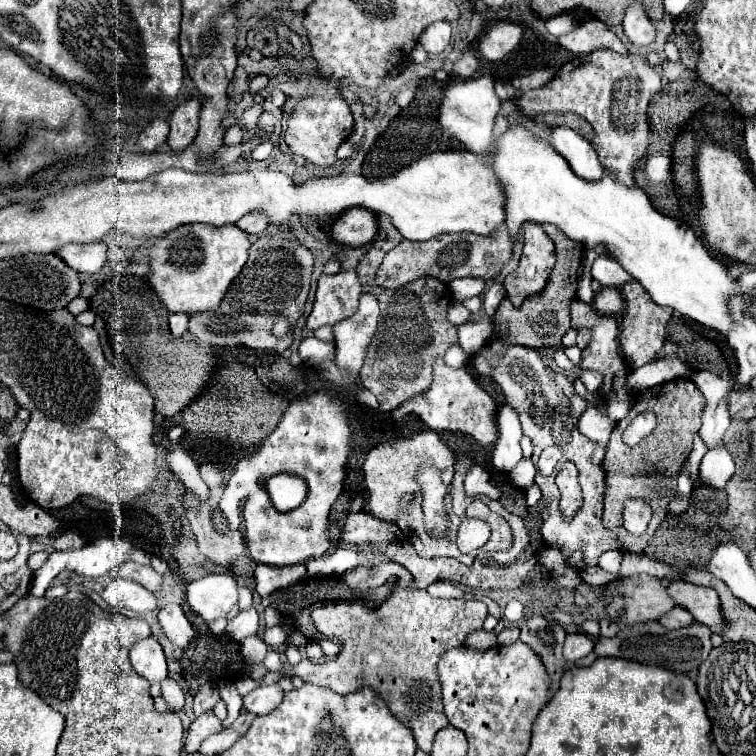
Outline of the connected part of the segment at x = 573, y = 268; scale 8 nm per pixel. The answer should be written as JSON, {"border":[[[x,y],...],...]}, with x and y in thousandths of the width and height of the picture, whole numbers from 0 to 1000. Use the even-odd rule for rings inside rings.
{"border":[[[729,296],[718,299],[718,304],[734,320],[737,349],[729,360],[721,381],[713,389],[694,394],[694,399],[687,407],[681,407],[671,394],[660,402],[652,423],[660,431],[660,442],[663,442],[660,447],[668,458],[687,455],[687,458],[700,458],[700,460],[739,460],[742,447],[755,434],[753,405],[763,392],[763,368],[766,368],[769,344],[771,344],[771,325],[753,317],[747,310],[742,310],[739,302],[731,302]]]}

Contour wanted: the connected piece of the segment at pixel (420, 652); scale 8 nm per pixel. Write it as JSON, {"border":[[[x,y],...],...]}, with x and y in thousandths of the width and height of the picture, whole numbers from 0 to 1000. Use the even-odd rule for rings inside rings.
{"border":[[[530,754],[517,788],[493,810],[476,795],[446,796],[417,802],[411,817],[426,840],[455,848],[458,854],[443,873],[430,878],[396,876],[393,881],[382,881],[380,894],[398,894],[403,902],[427,905],[446,918],[491,907],[509,923],[517,942],[546,966],[552,989],[570,995],[575,971],[594,958],[583,931],[578,873],[583,862],[610,854],[618,839],[639,828],[644,802],[634,794],[570,791],[562,780],[546,775],[546,762],[541,757]]]}

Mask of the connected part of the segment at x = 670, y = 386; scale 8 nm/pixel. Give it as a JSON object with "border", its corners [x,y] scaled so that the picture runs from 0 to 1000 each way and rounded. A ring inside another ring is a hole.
{"border":[[[896,500],[882,508],[866,511],[861,513],[861,520],[861,526],[856,524],[853,532],[843,529],[831,550],[843,545],[841,552],[852,542],[866,545],[869,566],[864,569],[864,574],[843,593],[832,593],[821,582],[821,569],[813,566],[803,590],[803,656],[798,672],[798,696],[821,717],[821,728],[827,730],[851,730],[858,712],[866,706],[869,696],[880,688],[882,669],[888,659],[893,659],[896,653],[898,622],[914,598],[914,582],[927,563],[925,550],[933,540],[933,526],[911,500]],[[829,659],[848,659],[864,675],[864,685],[853,706],[848,709],[837,709],[824,698],[824,669]]]}

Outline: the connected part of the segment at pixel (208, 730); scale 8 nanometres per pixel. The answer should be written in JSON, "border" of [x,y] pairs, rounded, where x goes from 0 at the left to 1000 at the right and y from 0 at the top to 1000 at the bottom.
{"border":[[[269,942],[266,947],[261,947],[261,950],[253,955],[253,960],[250,960],[250,966],[247,966],[245,995],[247,995],[247,997],[258,997],[258,995],[266,989],[266,984],[269,984],[271,976],[276,976],[279,971],[287,971],[287,968],[292,968],[292,966],[295,966],[292,952],[290,952],[282,942]]]}

